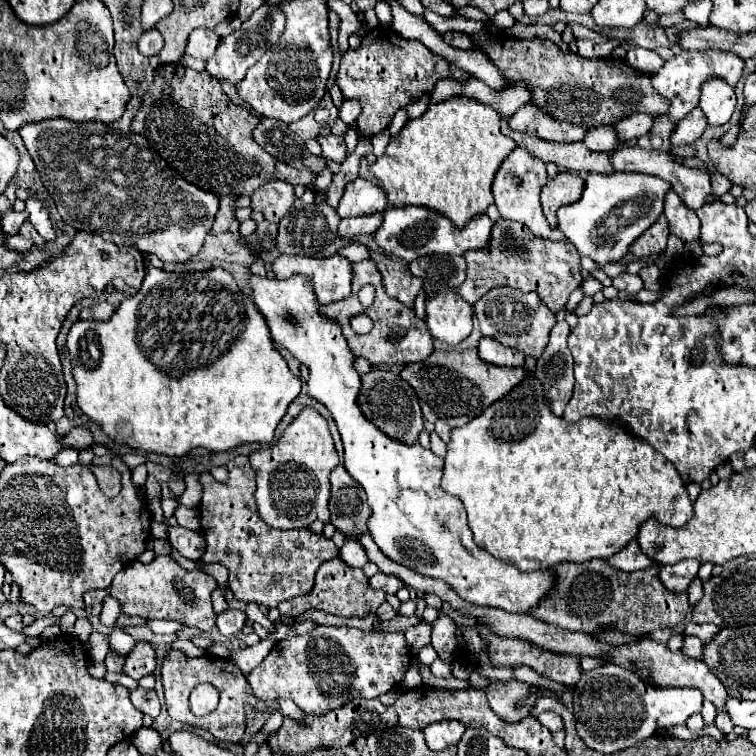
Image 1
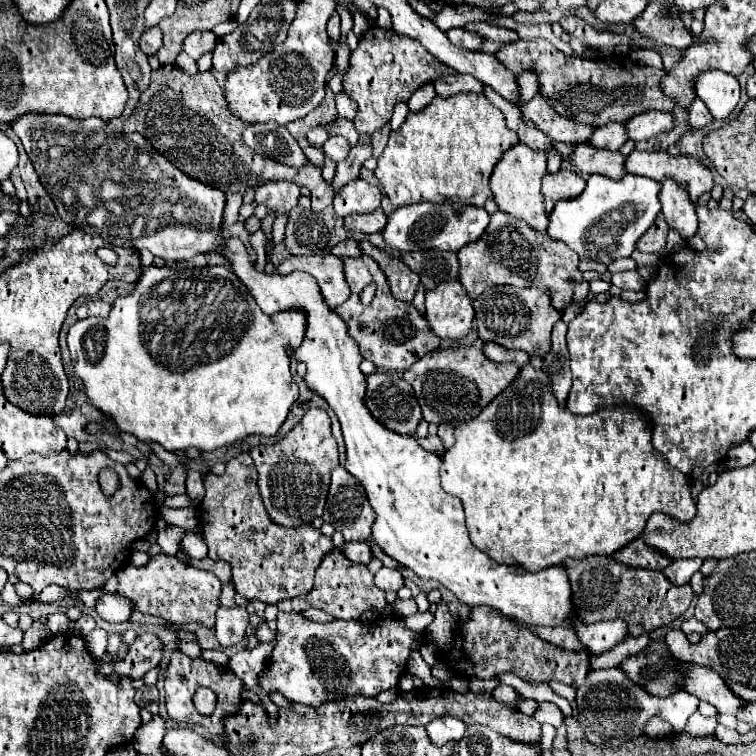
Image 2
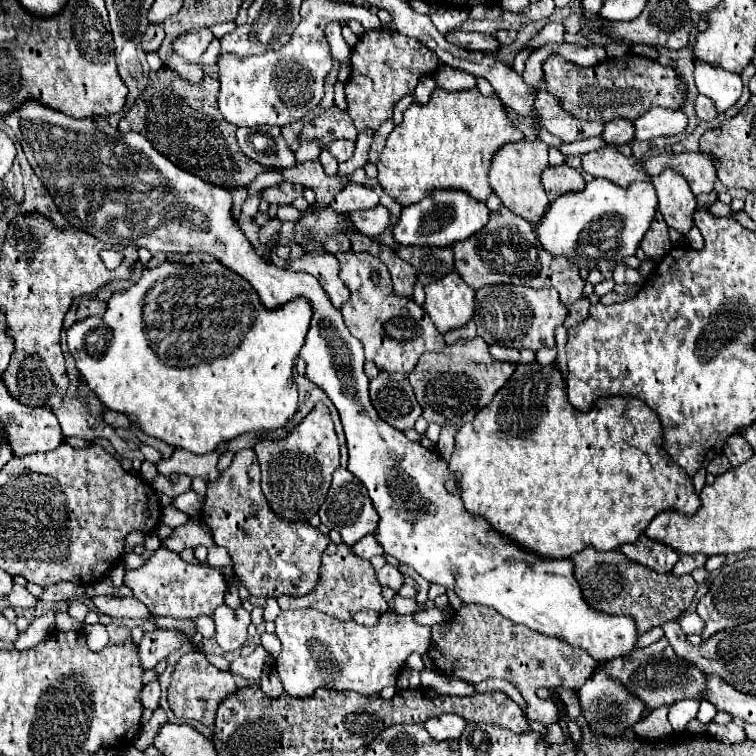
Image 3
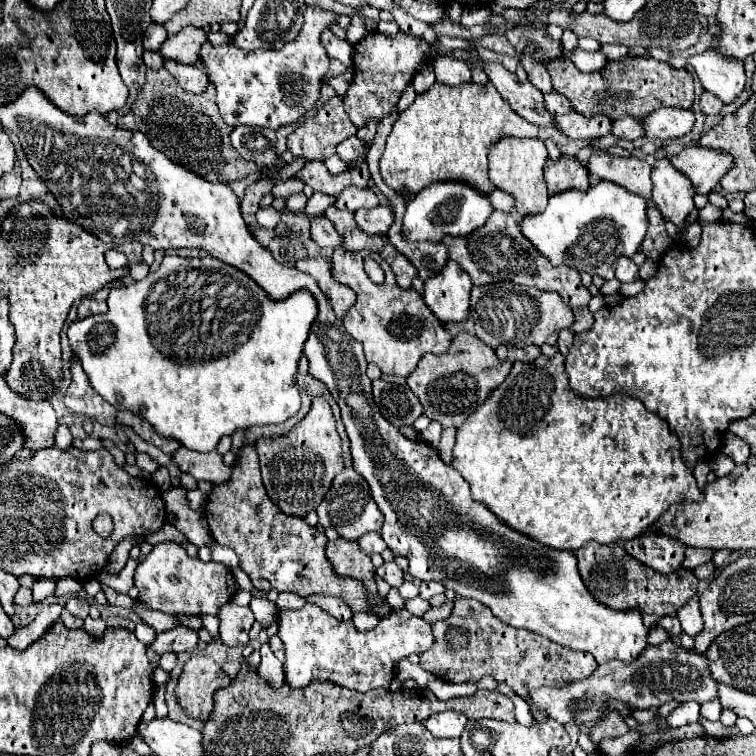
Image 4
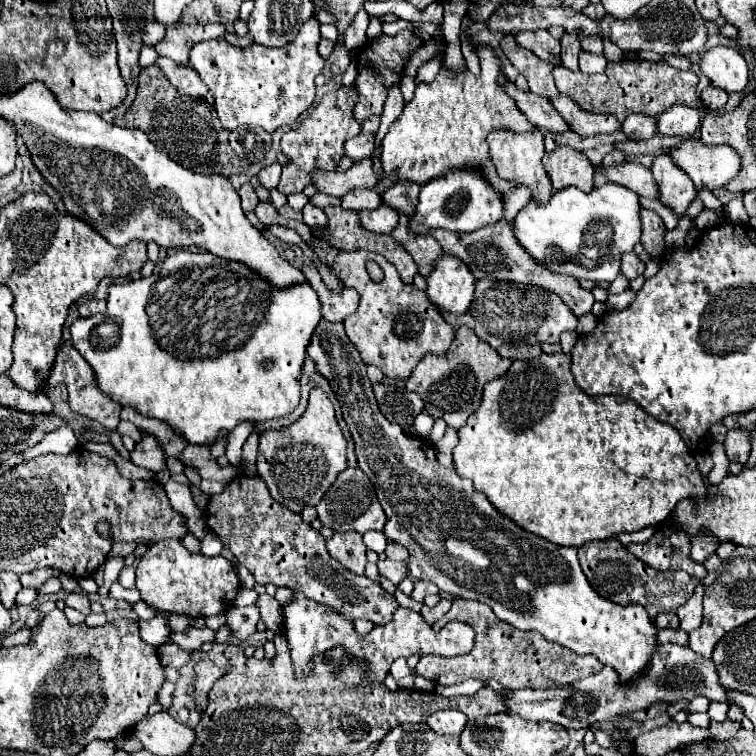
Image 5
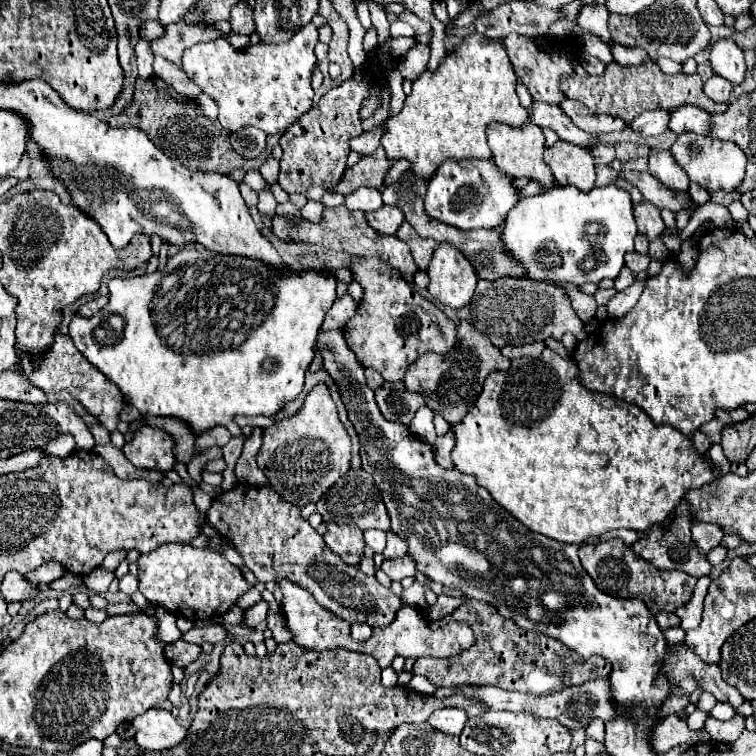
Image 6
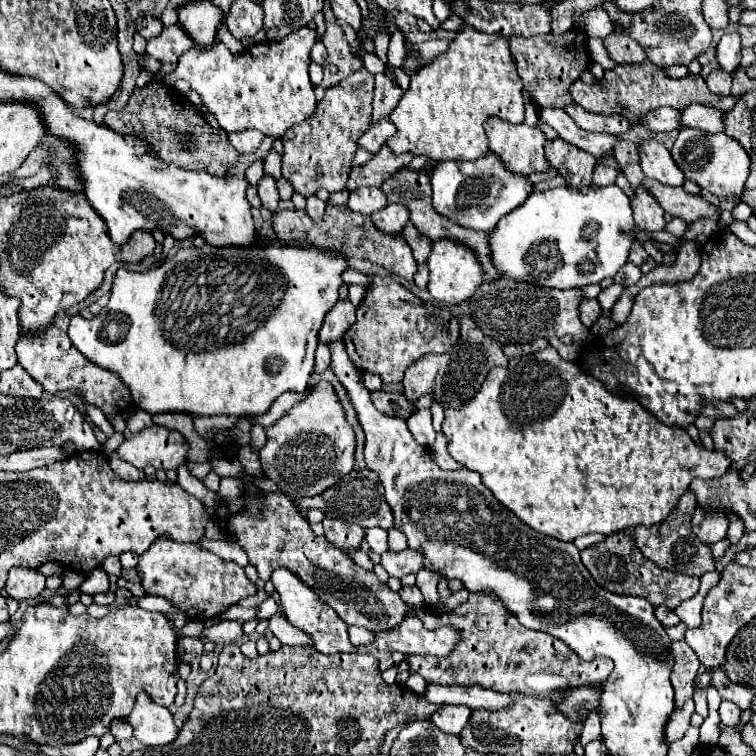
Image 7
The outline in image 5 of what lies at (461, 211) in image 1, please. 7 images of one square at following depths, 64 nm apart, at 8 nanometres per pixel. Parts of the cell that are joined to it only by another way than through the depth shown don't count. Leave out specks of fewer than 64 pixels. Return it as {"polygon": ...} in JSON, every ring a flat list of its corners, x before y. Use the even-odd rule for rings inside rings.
{"polygon":[[478,44,474,46,474,52,480,58,480,78,468,68,464,68,462,72,442,68,434,82,420,82,416,86,414,98,406,102,404,112,396,118,396,122,390,126,388,134,382,140,380,160,384,174,390,174,398,168,398,178,426,184,450,168,478,166,482,168,486,178,504,192,518,188,515,182,505,181,497,176,487,152,486,136,488,132,500,128,530,132,534,126,516,108,516,100,512,100,508,92,504,92,500,80,506,78,506,74,502,70,502,60,496,50,488,44]]}

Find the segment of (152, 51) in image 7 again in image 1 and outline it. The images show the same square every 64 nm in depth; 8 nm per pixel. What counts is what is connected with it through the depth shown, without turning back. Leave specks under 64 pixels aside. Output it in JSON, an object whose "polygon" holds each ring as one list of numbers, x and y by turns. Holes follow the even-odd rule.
{"polygon":[[198,28,196,32,190,34,188,38,188,46,186,46,186,54,194,56,194,58,202,58,208,60,214,56,214,50,220,42,220,36,214,30,208,28]]}

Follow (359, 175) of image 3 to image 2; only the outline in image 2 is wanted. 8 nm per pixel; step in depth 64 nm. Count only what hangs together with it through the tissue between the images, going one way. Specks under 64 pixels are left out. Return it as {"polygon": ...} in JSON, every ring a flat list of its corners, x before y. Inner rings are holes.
{"polygon":[[164,64,158,70,152,70,152,82,148,90,142,92,132,116,128,122,124,122,122,132,142,134,154,146,154,150,158,150,186,176,220,188,226,194,244,192,250,186,260,186,270,180,288,180,298,186,306,186,312,192,314,212,322,212,332,204,334,188,322,178,320,166,308,162,302,168,290,168,262,158,242,142,244,128,246,124,226,110,224,92,212,72,190,76,174,64]]}

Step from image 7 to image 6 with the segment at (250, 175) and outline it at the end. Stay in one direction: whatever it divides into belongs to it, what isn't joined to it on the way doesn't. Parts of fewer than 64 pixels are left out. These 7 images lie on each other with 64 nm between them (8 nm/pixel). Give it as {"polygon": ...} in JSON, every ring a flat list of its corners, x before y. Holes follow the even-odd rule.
{"polygon":[[248,170,246,176,244,176,244,182,246,182,252,190,256,190,256,192,262,192,264,186,266,186,266,180,260,176,258,170]]}

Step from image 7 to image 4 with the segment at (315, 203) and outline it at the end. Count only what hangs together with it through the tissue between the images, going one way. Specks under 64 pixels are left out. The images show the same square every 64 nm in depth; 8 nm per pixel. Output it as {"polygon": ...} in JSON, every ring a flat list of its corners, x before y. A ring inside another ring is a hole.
{"polygon":[[320,214,320,216,308,216,310,220,310,236,312,240,322,246,322,248,336,248,342,244,342,238,340,234,334,230,332,222]]}

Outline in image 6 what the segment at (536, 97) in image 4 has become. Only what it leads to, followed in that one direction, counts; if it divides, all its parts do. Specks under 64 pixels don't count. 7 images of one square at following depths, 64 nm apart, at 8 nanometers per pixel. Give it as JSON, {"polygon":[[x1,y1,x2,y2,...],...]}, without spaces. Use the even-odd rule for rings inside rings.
{"polygon":[[534,102,532,110,534,110,532,122,538,124,540,128,552,128,560,136,560,140,572,142,586,150,592,150,598,144,596,136,592,136,588,132,580,132,580,128,574,126,572,120,568,120,568,116,564,116,564,112,560,112,560,106]]}

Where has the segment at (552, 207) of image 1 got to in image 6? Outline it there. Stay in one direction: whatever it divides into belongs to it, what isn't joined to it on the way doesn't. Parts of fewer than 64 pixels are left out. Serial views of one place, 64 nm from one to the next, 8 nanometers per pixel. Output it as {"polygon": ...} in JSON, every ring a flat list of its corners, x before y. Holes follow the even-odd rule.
{"polygon":[[558,140,544,150,544,160,552,168,556,184,588,190,594,188,594,158,588,150]]}

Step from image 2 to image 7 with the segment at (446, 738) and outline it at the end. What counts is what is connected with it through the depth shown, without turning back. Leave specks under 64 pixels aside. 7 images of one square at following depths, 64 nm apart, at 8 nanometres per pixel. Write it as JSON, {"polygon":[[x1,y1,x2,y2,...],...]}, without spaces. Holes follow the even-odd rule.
{"polygon":[[444,704,432,714,432,722,448,734,460,734,470,718,470,708,464,708,464,704]]}

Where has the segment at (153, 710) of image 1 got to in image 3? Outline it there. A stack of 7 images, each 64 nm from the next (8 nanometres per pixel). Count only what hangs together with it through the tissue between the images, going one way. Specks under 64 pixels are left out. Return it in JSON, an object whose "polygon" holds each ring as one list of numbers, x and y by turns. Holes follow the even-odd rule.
{"polygon":[[158,682,146,684,144,690,142,690,142,694,140,694,140,700,142,700,144,708,156,710,158,708,158,702,160,702,160,684]]}

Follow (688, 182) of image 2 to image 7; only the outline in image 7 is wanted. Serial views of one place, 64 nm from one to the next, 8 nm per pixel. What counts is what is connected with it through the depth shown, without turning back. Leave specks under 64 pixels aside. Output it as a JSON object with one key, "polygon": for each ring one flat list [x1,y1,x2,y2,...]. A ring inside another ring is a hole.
{"polygon":[[680,128,680,134,670,152,672,152,672,158,676,160,676,164,680,166,680,170,684,172,684,176,688,180,696,182,702,188,702,192,706,190,716,198,740,200,740,196,744,192,744,184,748,180,750,164,752,164,748,152,744,152,740,142,736,142,724,134,708,134,708,132,700,132,694,128],[684,160,708,160,708,162,700,170,690,170,690,166]]}

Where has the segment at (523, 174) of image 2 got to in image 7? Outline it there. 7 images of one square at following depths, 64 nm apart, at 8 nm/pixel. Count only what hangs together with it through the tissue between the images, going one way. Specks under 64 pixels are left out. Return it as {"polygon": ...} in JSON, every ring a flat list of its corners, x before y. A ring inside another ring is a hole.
{"polygon":[[494,116,486,120,484,128,490,150,498,154,512,172,528,176,532,172,544,172,550,168,548,158,544,156,546,136,538,126,514,126]]}

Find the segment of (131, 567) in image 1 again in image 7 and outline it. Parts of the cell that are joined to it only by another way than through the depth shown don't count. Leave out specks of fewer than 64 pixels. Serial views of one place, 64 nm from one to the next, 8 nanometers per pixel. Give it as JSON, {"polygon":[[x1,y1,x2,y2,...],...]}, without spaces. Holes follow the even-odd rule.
{"polygon":[[162,536,140,556,136,566,140,582,148,594,164,596,172,600,190,620,206,622,210,618,220,616,224,610,234,606,238,600,256,596,258,588,254,582,248,580,242,566,232,560,224,560,210,550,204,550,200,544,180,544,176,540,168,540]]}

